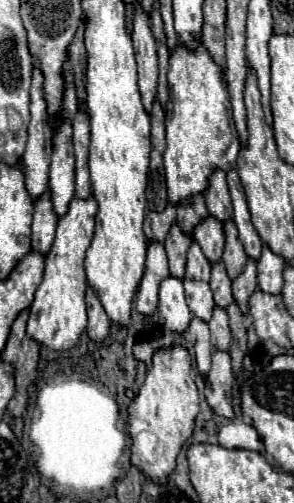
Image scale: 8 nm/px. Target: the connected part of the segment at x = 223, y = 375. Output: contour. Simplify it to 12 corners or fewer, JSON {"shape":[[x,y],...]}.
{"shape":[[212,351],[204,395],[218,415],[234,417],[232,367],[226,351]]}

